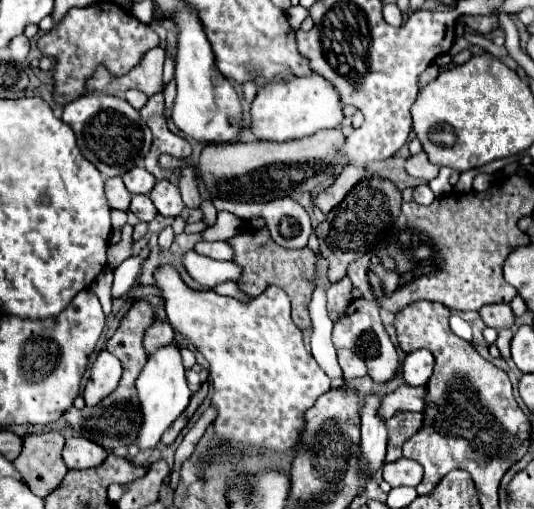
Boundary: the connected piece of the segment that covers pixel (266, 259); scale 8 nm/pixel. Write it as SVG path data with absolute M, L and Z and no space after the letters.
M262 227L262 229L258 229L258 231L244 231L244 233L236 235L236 237L232 237L228 243L230 243L232 249L236 251L236 259L234 259L234 261L244 269L244 275L242 275L242 279L240 279L240 285L238 285L240 291L248 293L250 297L258 297L258 295L264 293L270 285L276 285L276 287L284 289L286 295L288 295L290 301L292 301L292 319L294 319L294 325L296 325L298 329L308 329L308 327L310 327L308 299L310 299L310 295L312 295L312 287L316 287L316 271L312 271L316 257L312 255L312 251L308 251L308 247L302 247L302 249L284 249L284 247L276 245L276 243L272 241L272 237L268 235L268 229L266 229L266 227Z

